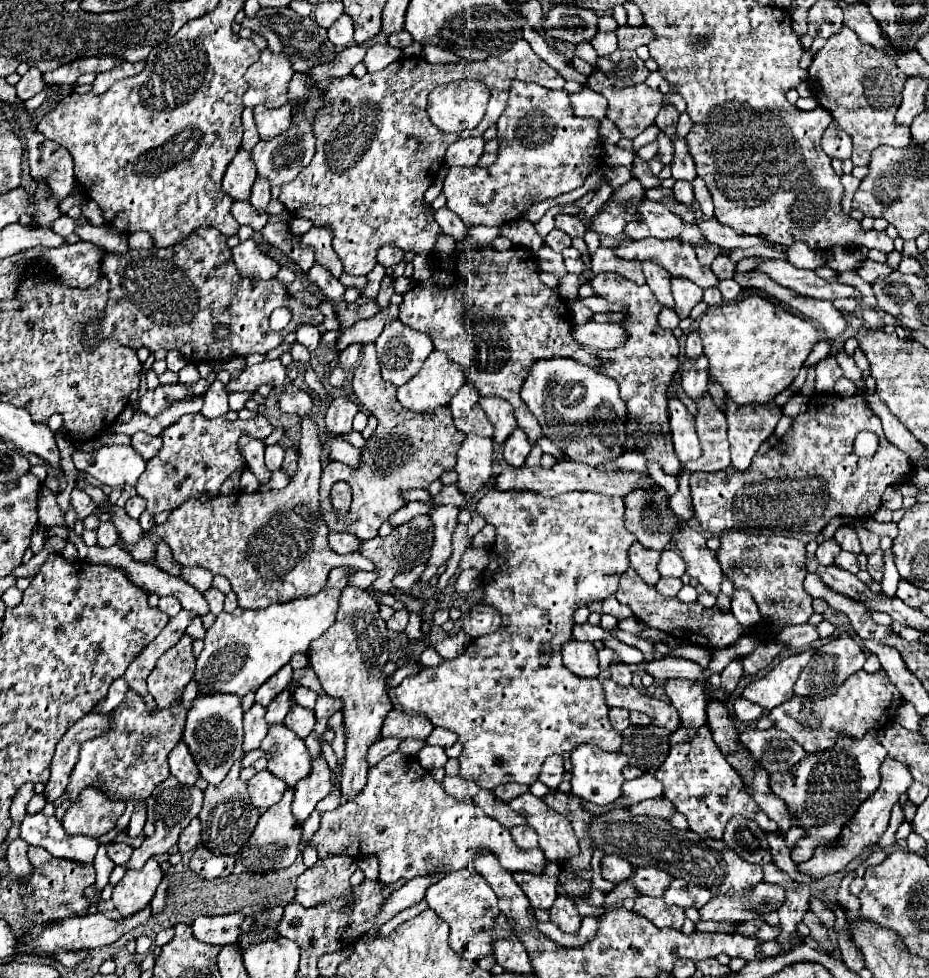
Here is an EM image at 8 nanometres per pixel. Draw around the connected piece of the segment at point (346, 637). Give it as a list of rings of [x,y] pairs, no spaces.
[[[358,587],[342,589],[342,599],[338,605],[338,615],[334,625],[310,643],[308,661],[314,669],[322,689],[330,697],[340,697],[344,701],[344,727],[346,727],[346,757],[342,767],[342,799],[354,799],[366,785],[368,765],[366,751],[378,741],[380,727],[386,715],[392,711],[388,699],[386,679],[382,677],[382,665],[390,659],[386,621],[378,613],[374,597]]]

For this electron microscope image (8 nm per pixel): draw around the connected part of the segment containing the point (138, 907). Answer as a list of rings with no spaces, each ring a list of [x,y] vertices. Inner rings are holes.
[[[156,859],[146,861],[146,865],[138,871],[126,871],[126,875],[114,887],[112,893],[112,901],[120,917],[130,917],[150,907],[150,901],[162,881],[162,875],[164,873]]]

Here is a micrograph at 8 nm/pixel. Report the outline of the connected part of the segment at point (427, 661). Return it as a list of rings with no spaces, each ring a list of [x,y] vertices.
[[[428,647],[428,649],[420,655],[420,661],[422,661],[424,667],[436,667],[436,665],[440,665],[444,659],[434,651],[434,647]]]

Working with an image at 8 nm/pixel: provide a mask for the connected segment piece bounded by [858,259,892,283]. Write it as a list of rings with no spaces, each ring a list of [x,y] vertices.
[[[866,259],[866,261],[862,263],[862,267],[858,269],[858,275],[860,275],[866,283],[872,283],[874,277],[882,277],[882,275],[886,275],[886,273],[890,273],[890,271],[892,271],[892,269],[890,269],[888,263],[876,263],[876,261]]]

